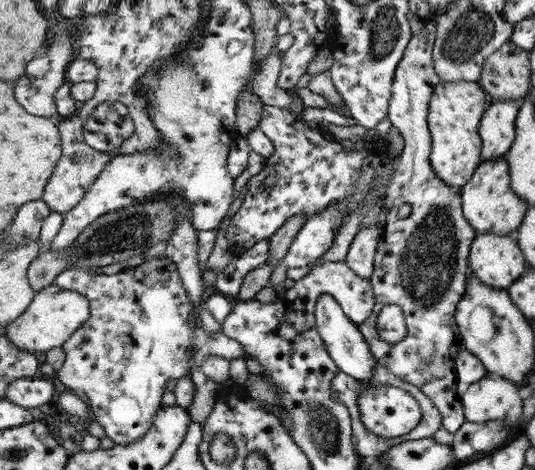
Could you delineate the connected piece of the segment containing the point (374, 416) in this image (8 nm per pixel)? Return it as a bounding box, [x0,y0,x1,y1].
[358,387,422,438]

